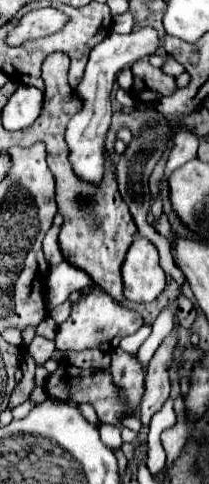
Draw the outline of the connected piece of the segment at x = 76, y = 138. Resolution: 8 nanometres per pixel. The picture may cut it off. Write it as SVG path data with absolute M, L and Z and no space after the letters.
M141 27L135 29L127 35L119 35L119 33L109 33L89 55L89 63L83 75L83 81L79 83L79 87L75 89L77 95L83 99L83 111L79 111L71 121L69 127L65 131L65 139L69 145L69 161L73 165L73 171L91 183L99 183L101 175L103 175L103 165L105 165L105 157L103 157L103 147L105 147L105 133L109 129L109 121L111 121L111 103L109 103L109 95L111 95L111 87L115 83L115 75L119 71L123 71L125 67L133 65L139 59L147 59L151 55L155 55L159 47L159 35L157 29L153 27Z

